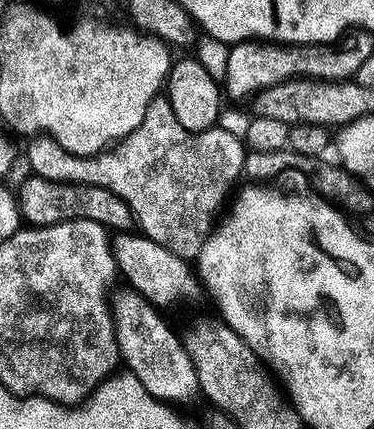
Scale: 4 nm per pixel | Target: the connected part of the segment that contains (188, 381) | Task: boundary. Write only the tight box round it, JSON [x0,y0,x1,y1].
[114,292,200,404]

